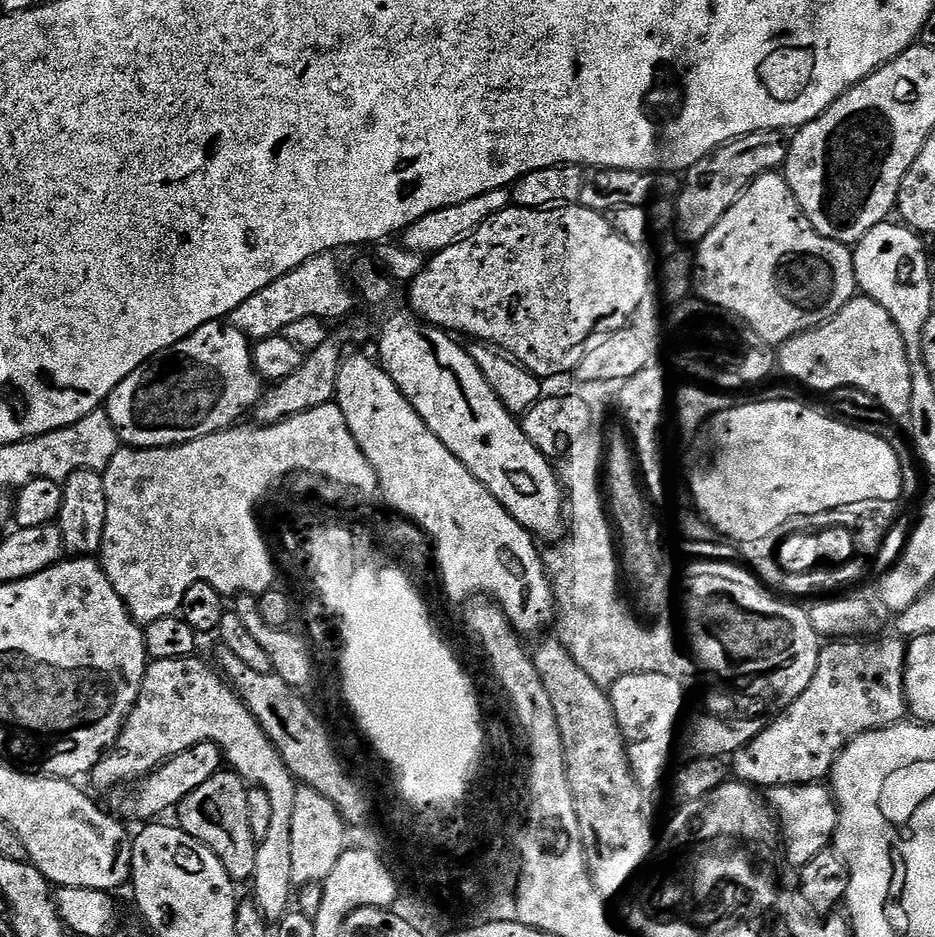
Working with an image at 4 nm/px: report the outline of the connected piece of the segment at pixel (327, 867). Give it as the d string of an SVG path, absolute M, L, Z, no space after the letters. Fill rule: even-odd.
M307 786L297 787L294 798L294 826L290 830L294 833L294 843L290 853L293 885L319 884L327 878L330 870L334 870L334 866L338 866L338 858L342 858L342 854L346 851L344 828L346 829L346 821L329 796L318 794L318 790Z

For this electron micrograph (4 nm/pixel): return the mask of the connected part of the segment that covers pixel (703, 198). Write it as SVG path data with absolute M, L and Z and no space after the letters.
M780 130L770 132L751 132L745 136L739 136L736 140L730 141L729 144L723 144L720 148L714 149L709 156L703 156L692 168L687 169L686 175L682 180L682 187L675 197L676 206L676 228L688 240L699 242L718 226L722 214L738 202L738 198L748 189L750 182L754 182L757 176L763 172L774 172L784 167L784 159L788 157L789 141L784 140L785 133Z

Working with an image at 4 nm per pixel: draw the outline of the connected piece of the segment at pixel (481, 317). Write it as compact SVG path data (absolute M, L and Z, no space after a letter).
M509 206L503 208L498 214L494 214L478 230L474 230L462 242L454 246L446 246L446 250L435 253L425 263L424 269L407 285L408 304L413 313L423 323L433 327L442 328L449 334L461 332L464 336L473 336L476 342L483 342L489 346L495 346L499 351L507 354L528 372L535 376L547 378L547 376L564 376L575 373L578 362L586 355L593 336L605 336L614 334L614 330L625 327L635 317L642 298L650 294L648 283L652 280L652 272L648 269L648 260L640 253L641 249L635 244L626 242L619 234L614 234L607 215L595 212L589 208L579 206L557 206L555 208L518 208Z

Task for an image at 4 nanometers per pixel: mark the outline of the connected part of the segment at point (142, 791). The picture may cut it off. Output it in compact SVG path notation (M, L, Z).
M217 744L190 746L179 752L174 758L170 758L165 764L160 765L159 768L154 769L149 776L144 777L135 786L129 787L132 789L128 793L124 793L124 790L113 793L111 811L125 821L155 821L157 818L163 817L160 816L163 812L168 812L171 808L173 811L186 797L194 794L194 790L198 790L198 786L202 786L202 782L210 782L210 778L214 778L214 774L221 771L224 763L224 754Z

